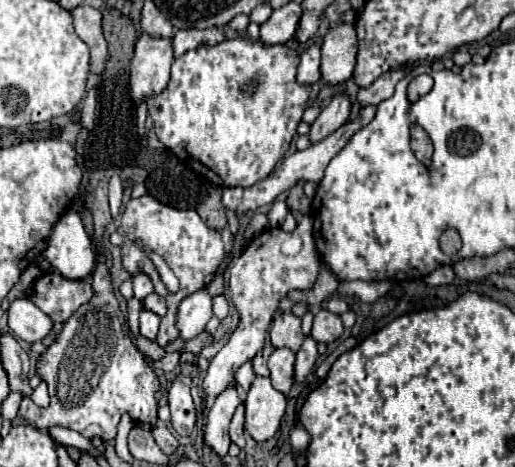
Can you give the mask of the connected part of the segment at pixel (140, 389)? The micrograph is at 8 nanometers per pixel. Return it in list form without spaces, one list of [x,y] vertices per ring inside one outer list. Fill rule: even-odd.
[[[100,254],[100,264],[96,266],[92,274],[92,286],[94,286],[94,298],[84,304],[74,316],[64,324],[60,336],[54,340],[54,344],[40,354],[38,358],[38,376],[48,384],[48,394],[50,394],[50,406],[48,408],[39,408],[29,397],[23,397],[20,403],[18,416],[32,426],[36,426],[42,432],[48,432],[52,426],[64,426],[70,430],[80,432],[84,438],[102,438],[104,442],[116,436],[116,426],[120,422],[120,416],[128,412],[136,424],[148,422],[156,424],[156,390],[160,388],[160,378],[156,376],[154,368],[148,364],[148,356],[140,352],[132,338],[130,330],[126,324],[126,316],[118,308],[118,300],[114,296],[114,288],[110,284],[106,264],[104,264],[104,254]]]

